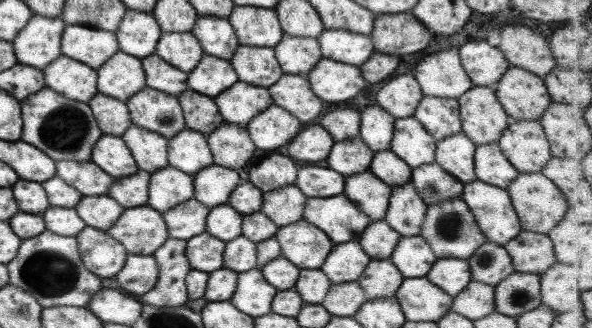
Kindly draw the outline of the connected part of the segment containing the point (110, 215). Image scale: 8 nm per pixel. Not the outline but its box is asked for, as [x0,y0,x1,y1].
[73,195,123,232]

